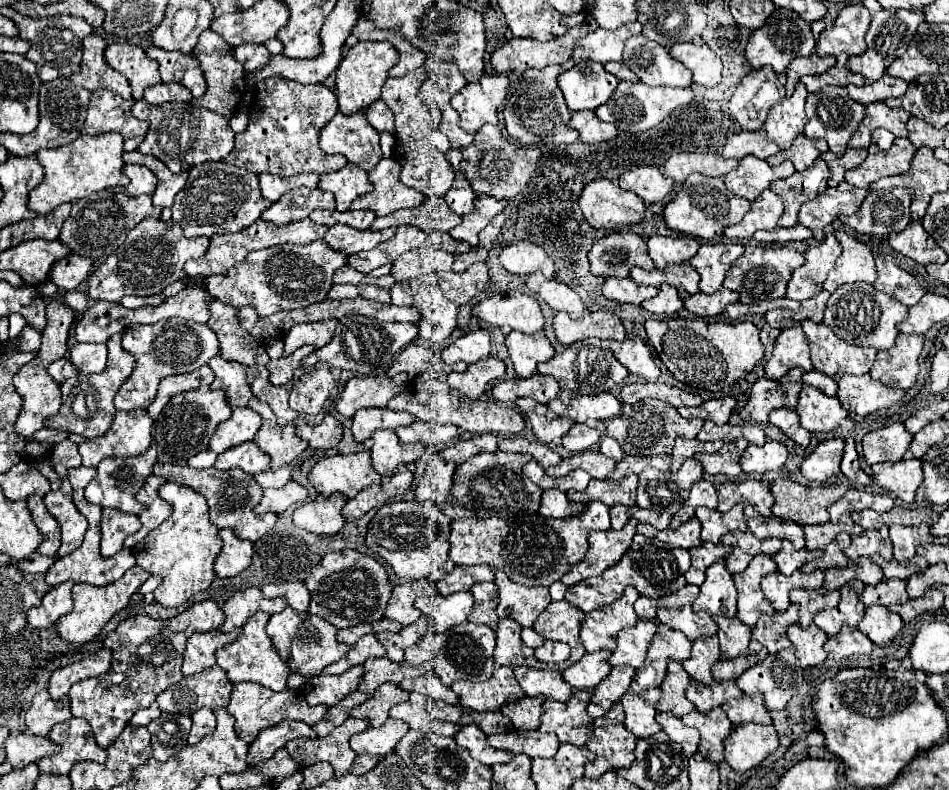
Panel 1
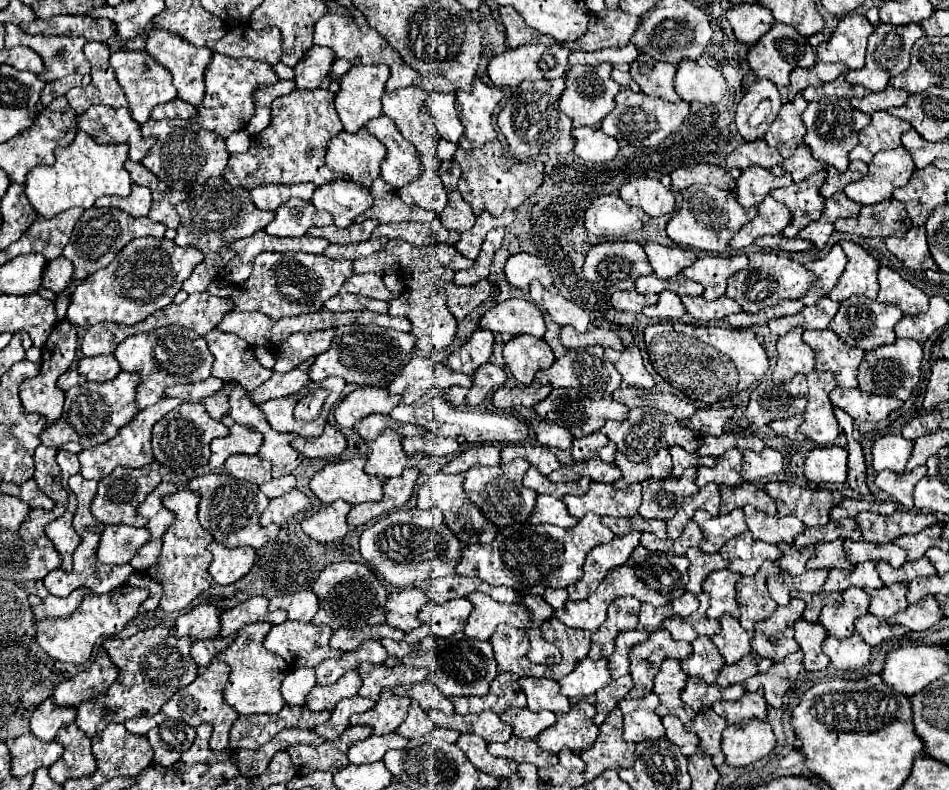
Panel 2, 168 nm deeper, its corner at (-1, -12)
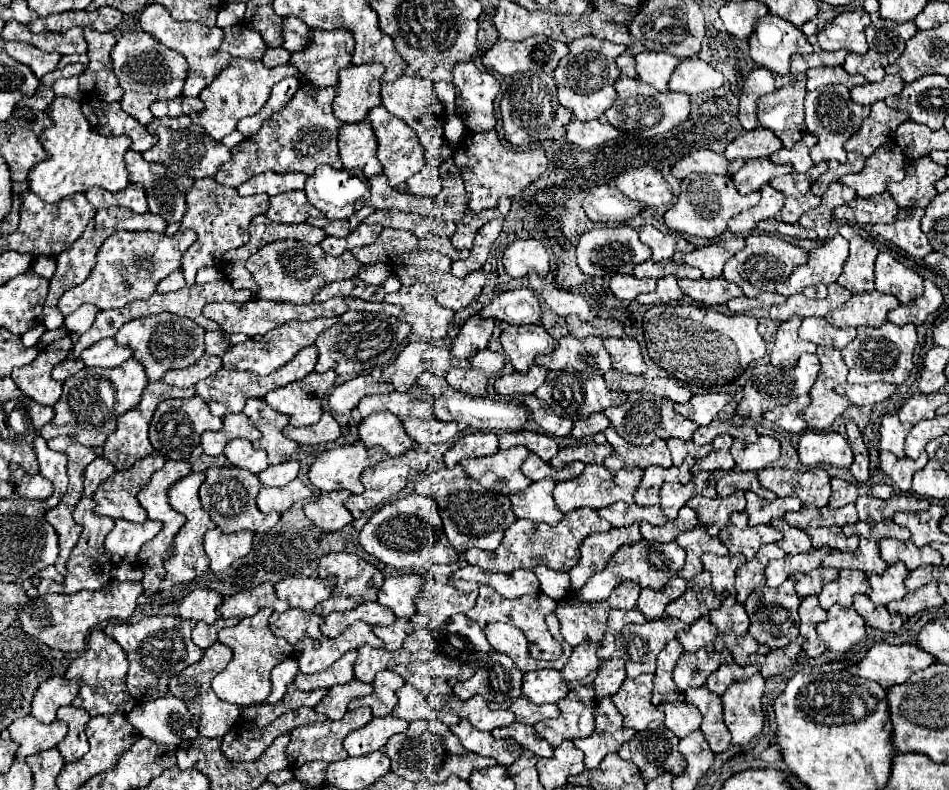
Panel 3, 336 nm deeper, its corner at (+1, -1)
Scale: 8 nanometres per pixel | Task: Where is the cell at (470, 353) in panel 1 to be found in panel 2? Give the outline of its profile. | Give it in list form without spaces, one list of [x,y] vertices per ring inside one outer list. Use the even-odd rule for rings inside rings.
[[[477,330],[473,332],[467,344],[463,344],[449,356],[447,366],[455,372],[473,376],[479,366],[489,362],[491,350],[493,350],[493,334],[489,330]]]

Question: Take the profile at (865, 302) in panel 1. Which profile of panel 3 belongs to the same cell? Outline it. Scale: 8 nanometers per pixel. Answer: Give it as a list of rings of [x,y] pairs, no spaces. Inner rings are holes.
[[[879,291],[853,293],[837,311],[827,315],[827,321],[837,327],[881,327],[887,321],[887,313],[899,305],[897,297],[883,295]]]

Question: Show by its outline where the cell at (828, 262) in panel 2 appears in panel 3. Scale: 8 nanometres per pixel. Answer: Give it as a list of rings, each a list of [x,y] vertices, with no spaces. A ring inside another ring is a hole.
[[[837,233],[825,245],[809,251],[809,261],[805,267],[797,267],[797,271],[789,277],[787,287],[793,293],[801,293],[809,285],[829,285],[833,283],[843,269],[843,263],[849,253],[849,243]]]

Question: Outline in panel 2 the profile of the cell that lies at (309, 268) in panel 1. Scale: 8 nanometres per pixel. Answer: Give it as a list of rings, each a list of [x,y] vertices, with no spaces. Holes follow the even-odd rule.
[[[263,252],[255,258],[253,272],[245,284],[239,284],[233,288],[233,302],[235,310],[257,310],[267,314],[273,320],[285,318],[285,316],[299,316],[309,312],[319,312],[323,308],[323,302],[333,298],[347,278],[353,276],[353,262],[351,260],[329,260],[323,254],[303,254],[303,252]]]

